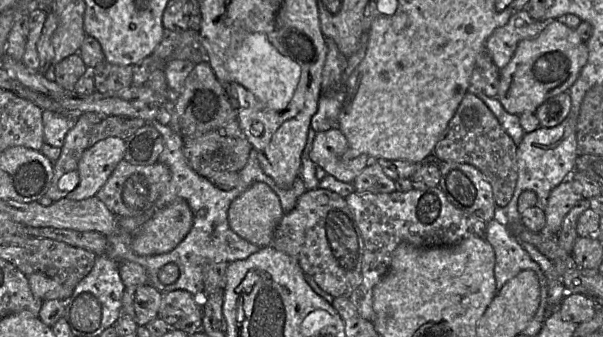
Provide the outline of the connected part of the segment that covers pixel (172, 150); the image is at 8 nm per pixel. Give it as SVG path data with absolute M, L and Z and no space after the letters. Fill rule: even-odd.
M173 105L172 106L172 118L169 123L169 125L163 125L157 120L153 121L146 121L146 123L150 123L153 125L158 132L161 134L163 138L163 151L161 155L159 156L158 161L162 164L166 165L170 172L171 172L171 178L168 182L165 190L163 193L158 197L158 199L153 203L153 205L145 211L143 214L135 217L119 217L118 221L118 229L113 234L106 236L108 244L106 249L106 255L112 259L113 261L120 263L123 261L132 261L136 262L140 265L142 265L149 277L149 284L152 285L154 288L156 288L158 291L160 291L162 294L168 293L173 290L185 290L194 295L195 297L201 297L201 300L204 299L204 268L209 263L217 263L217 262L226 262L230 263L237 260L243 260L248 258L253 253L256 253L260 250L260 248L257 245L254 245L245 239L241 238L239 235L237 235L229 226L228 223L228 209L230 207L230 204L239 196L241 195L245 190L247 190L252 184L256 182L263 182L266 183L279 197L281 207L283 209L284 214L290 212L296 205L297 199L307 191L306 187L304 186L304 182L302 178L299 176L294 184L288 188L283 189L277 186L275 181L269 177L261 168L257 152L252 149L247 164L244 166L242 170L238 172L239 174L239 184L229 190L229 191L223 191L216 187L209 179L204 178L200 175L198 175L188 164L188 161L183 153L183 138L181 136L181 128L178 121L178 116L175 111L173 111ZM176 200L185 200L189 207L191 208L193 212L193 225L189 231L189 233L186 235L186 237L170 252L158 254L158 255L149 255L149 256L141 256L136 254L131 247L132 240L140 227L147 222L150 218L152 218L159 210L166 207L167 205L171 204L172 202ZM169 263L174 263L179 267L180 275L178 280L171 284L171 285L164 285L161 283L159 279L159 272L162 269L163 266Z

